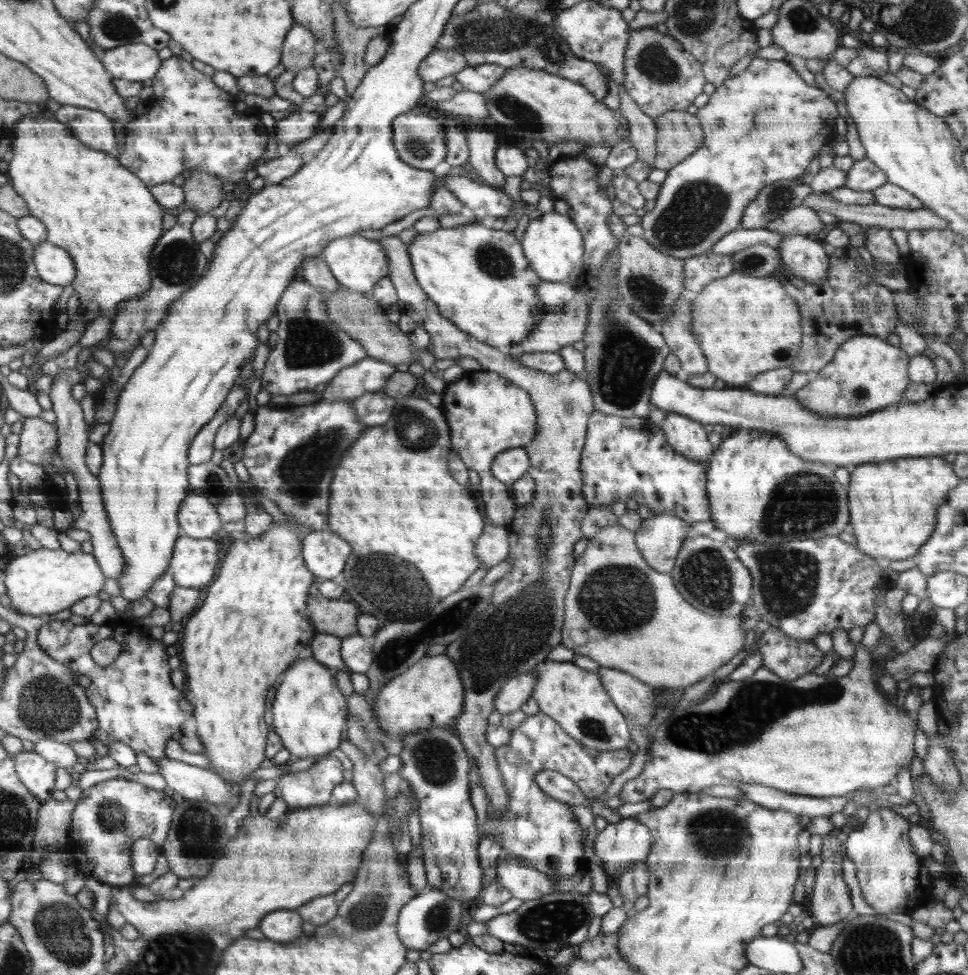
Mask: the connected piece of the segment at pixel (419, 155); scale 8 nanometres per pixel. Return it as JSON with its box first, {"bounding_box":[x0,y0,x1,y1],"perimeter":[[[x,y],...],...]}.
{"bounding_box":[392,112,446,171],"perimeter":[[[405,112],[392,122],[393,145],[402,162],[418,170],[433,171],[446,158],[444,125],[421,112]]]}

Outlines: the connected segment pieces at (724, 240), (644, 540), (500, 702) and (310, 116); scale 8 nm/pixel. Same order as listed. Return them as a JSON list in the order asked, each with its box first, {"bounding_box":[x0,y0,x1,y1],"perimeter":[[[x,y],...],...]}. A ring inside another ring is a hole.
[{"bounding_box":[707,228,784,255],"perimeter":[[[738,228],[723,236],[707,254],[730,255],[732,252],[744,250],[749,246],[766,243],[779,248],[784,235],[772,232],[766,228],[742,229]]]},{"bounding_box":[635,513,692,573],"perimeter":[[[658,513],[640,523],[635,543],[652,569],[666,573],[674,568],[684,540],[692,536],[691,529],[692,525],[678,515]]]},{"bounding_box":[494,668,536,715],"perimeter":[[[532,668],[524,674],[518,674],[502,685],[496,699],[494,699],[494,710],[496,712],[503,715],[520,710],[522,703],[531,697],[532,689],[534,689],[534,683],[536,683],[534,671],[536,668]]]},{"bounding_box":[275,110,322,146],"perimeter":[[[298,110],[278,120],[275,125],[276,140],[283,146],[296,145],[314,136],[322,111],[308,112]]]}]

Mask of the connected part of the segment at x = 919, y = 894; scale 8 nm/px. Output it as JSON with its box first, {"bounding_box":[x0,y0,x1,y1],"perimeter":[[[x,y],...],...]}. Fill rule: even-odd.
{"bounding_box":[844,807,935,914],"perimeter":[[[880,807],[874,812],[865,811],[863,826],[850,832],[844,844],[845,856],[856,866],[856,878],[862,896],[877,913],[911,914],[919,907],[932,906],[935,902],[923,894],[924,885],[919,881],[922,858],[914,852],[909,831],[912,826],[906,813],[895,807]],[[918,902],[918,906],[914,906]]]}

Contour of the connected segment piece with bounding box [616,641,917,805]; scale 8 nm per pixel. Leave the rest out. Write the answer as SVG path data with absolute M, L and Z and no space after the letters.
M862 641L854 645L856 647L856 658L850 672L844 677L836 677L828 675L817 675L812 672L796 678L796 680L782 680L778 675L774 674L767 668L759 668L746 680L732 681L725 680L718 682L718 690L716 694L712 694L712 698L702 700L699 704L688 708L678 706L674 708L672 713L658 727L657 734L649 746L646 754L646 763L644 769L636 778L628 780L620 794L616 798L620 799L623 804L638 804L652 799L662 790L670 790L672 793L698 793L712 786L739 786L739 785L763 785L784 793L792 795L808 796L815 798L826 798L844 796L849 793L862 789L882 788L896 781L898 771L904 765L911 764L915 750L913 748L916 722L904 712L903 708L898 708L894 703L894 698L887 696L880 688L878 688L876 679L873 676L872 668L874 660L871 654L862 645Z

